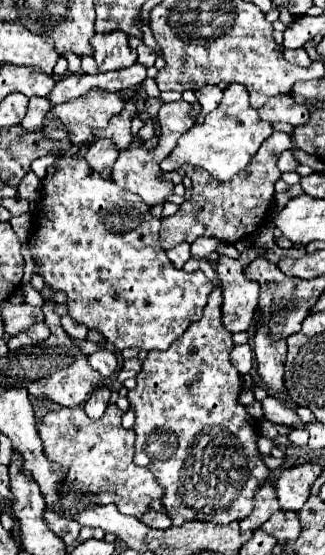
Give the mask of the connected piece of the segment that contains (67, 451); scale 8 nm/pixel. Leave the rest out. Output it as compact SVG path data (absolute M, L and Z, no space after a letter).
M81 405L59 407L41 419L39 437L43 439L45 455L51 461L57 461L67 475L63 501L69 501L67 491L71 489L71 483L75 483L75 487L83 493L83 499L99 505L115 503L121 513L141 519L143 513L149 511L151 501L165 495L165 489L149 469L133 465L135 431L121 425L121 415L123 411L117 409L117 405L109 405L105 415L99 421L93 421Z

